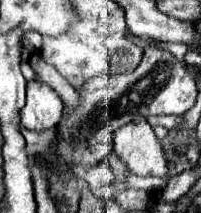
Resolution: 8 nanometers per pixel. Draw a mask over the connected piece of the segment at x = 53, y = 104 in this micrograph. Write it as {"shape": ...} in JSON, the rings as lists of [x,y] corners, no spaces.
{"shape":[[[27,81],[27,103],[19,111],[21,127],[43,131],[53,129],[61,119],[63,103],[57,91],[53,91],[47,83]]]}

